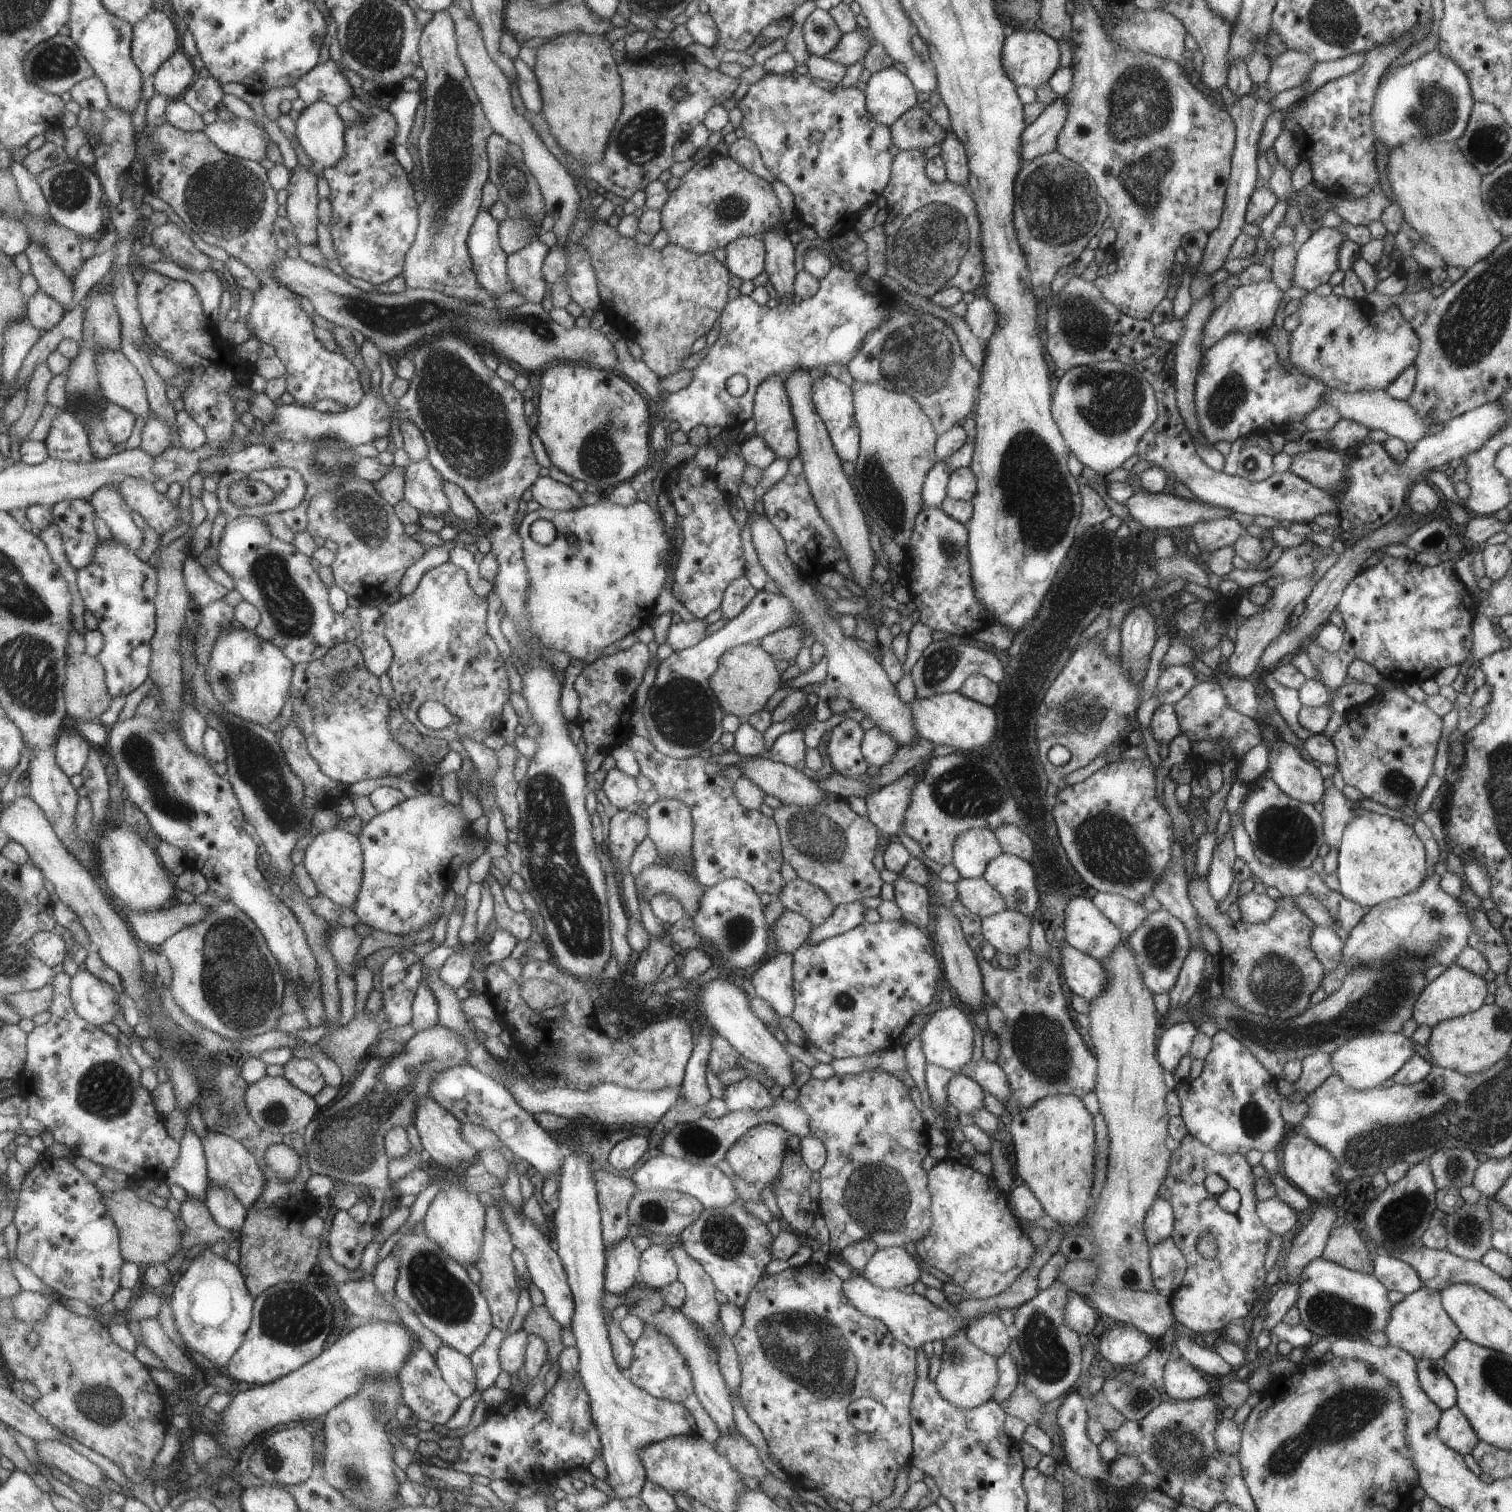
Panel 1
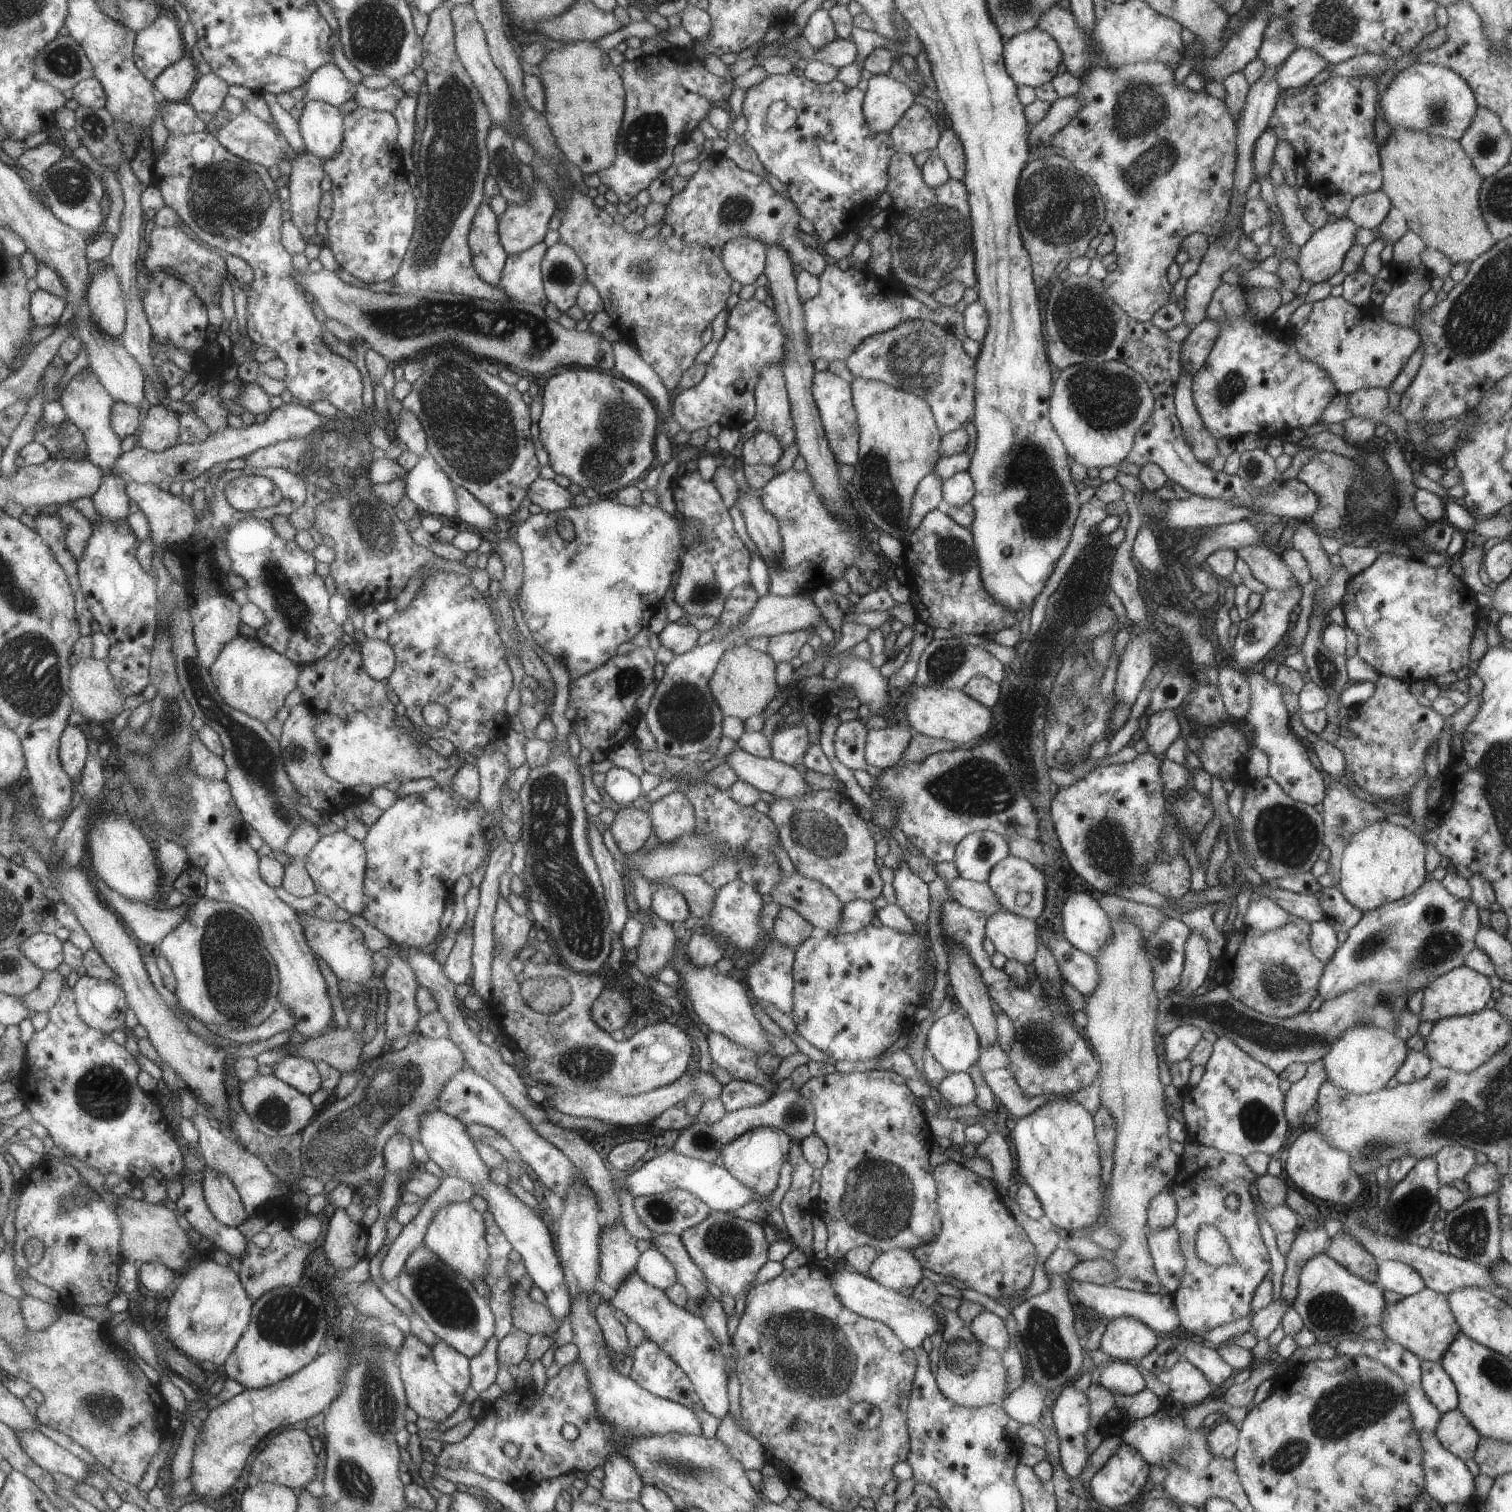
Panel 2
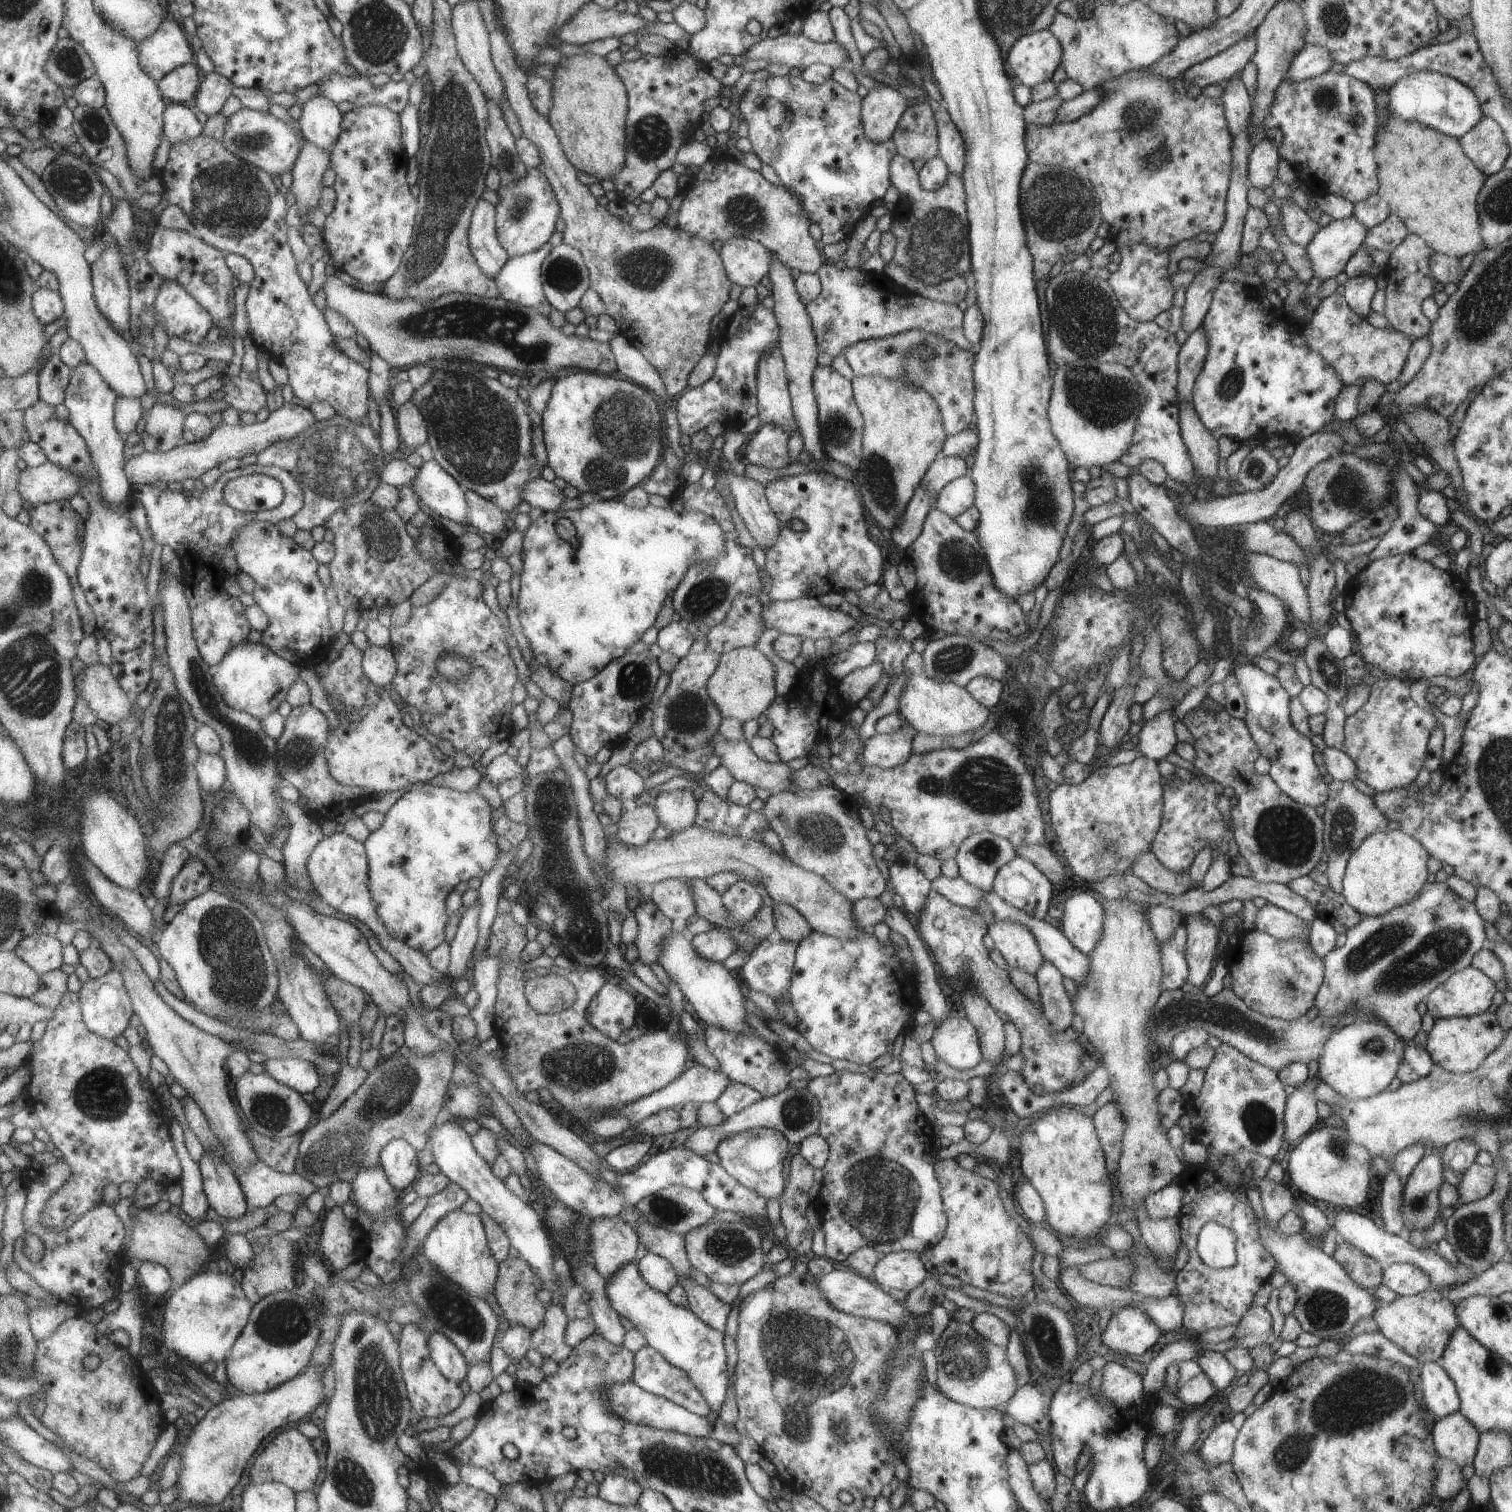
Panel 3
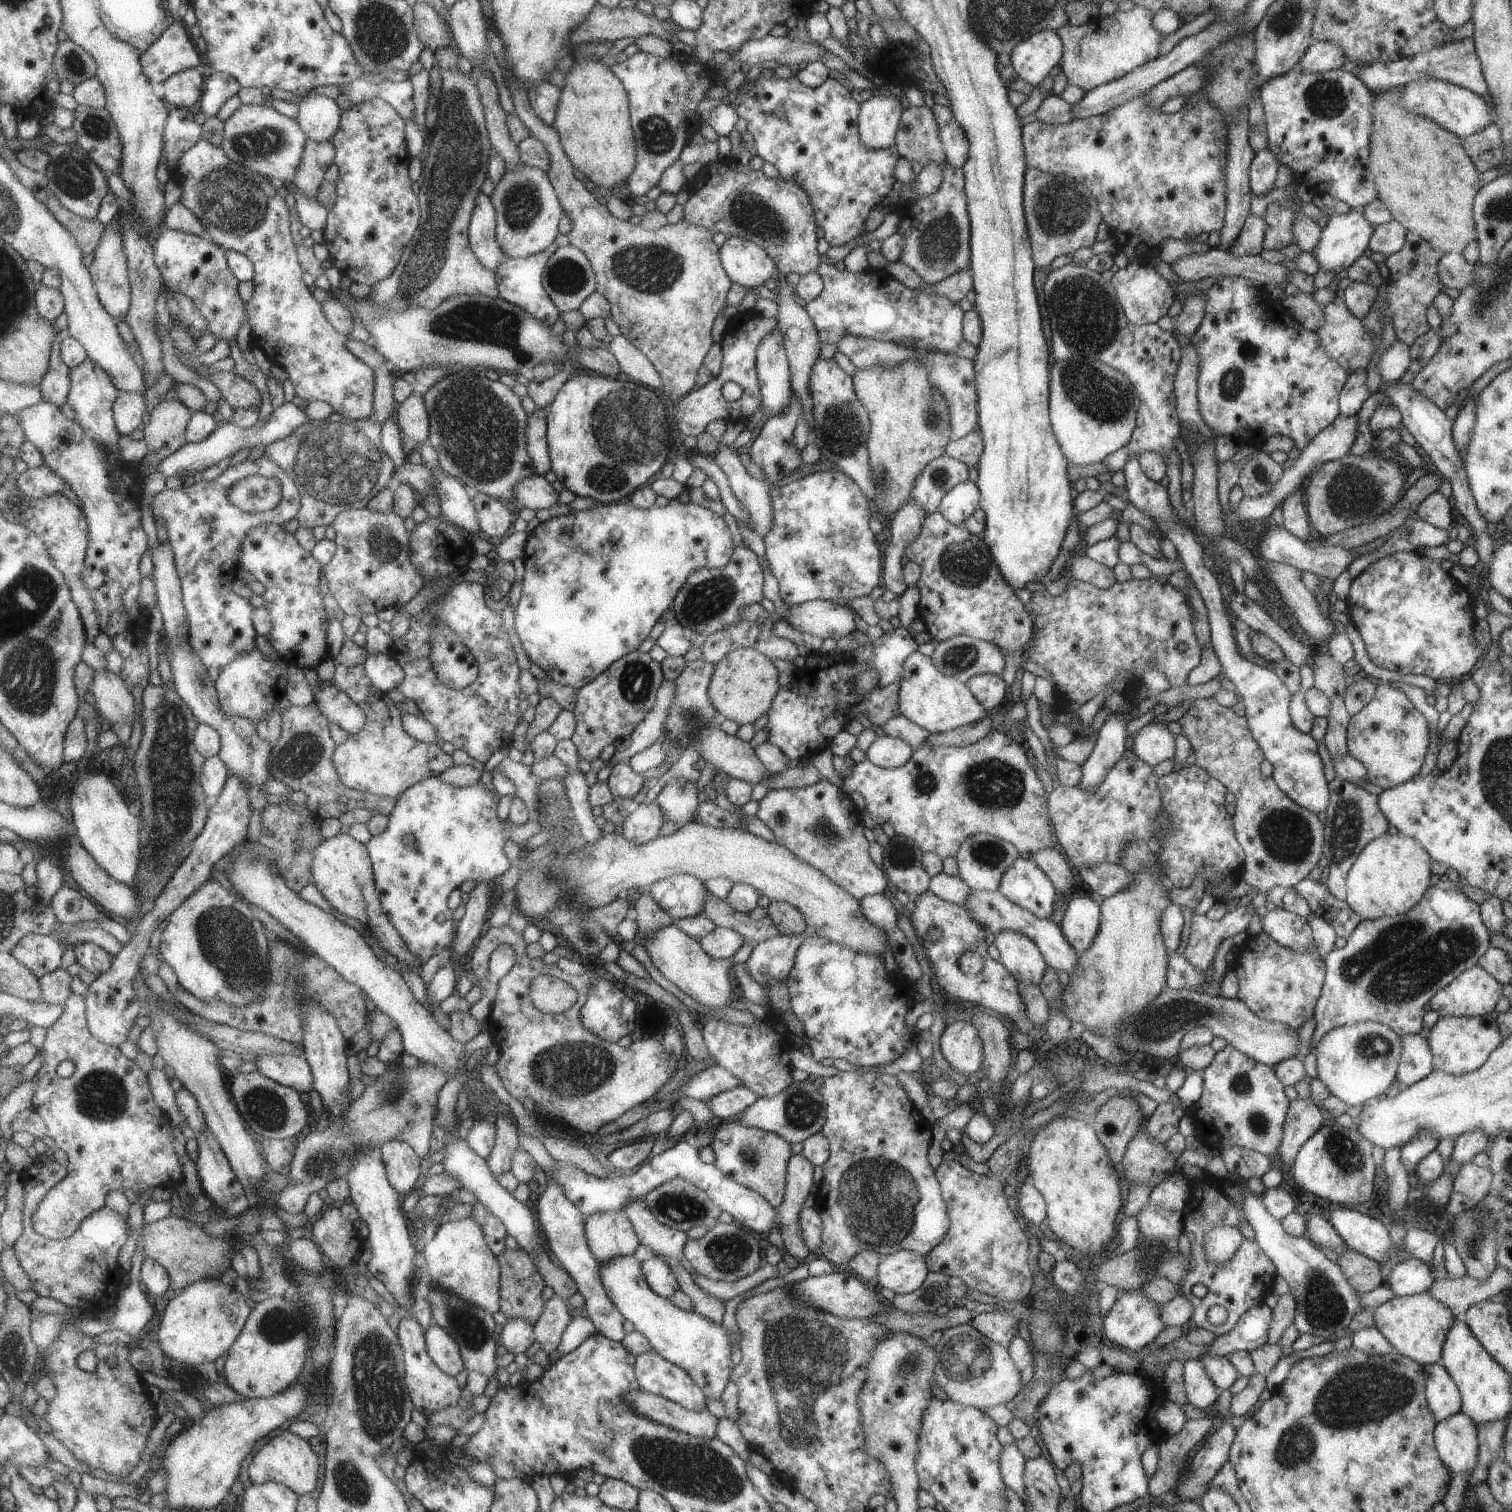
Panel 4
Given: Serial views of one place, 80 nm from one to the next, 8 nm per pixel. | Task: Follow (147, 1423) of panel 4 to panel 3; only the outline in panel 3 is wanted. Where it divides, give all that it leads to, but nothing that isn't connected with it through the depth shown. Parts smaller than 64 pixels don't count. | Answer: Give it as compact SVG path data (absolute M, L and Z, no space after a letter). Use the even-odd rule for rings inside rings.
M85 1318L66 1320L49 1338L38 1341L33 1378L46 1386L46 1408L40 1418L67 1446L81 1456L97 1462L119 1483L128 1483L137 1478L143 1462L153 1452L159 1434L167 1424L161 1410L160 1397L149 1376L139 1365L136 1352L123 1348L102 1335L96 1326ZM96 1354L101 1358L99 1366L89 1371L83 1366L83 1358Z

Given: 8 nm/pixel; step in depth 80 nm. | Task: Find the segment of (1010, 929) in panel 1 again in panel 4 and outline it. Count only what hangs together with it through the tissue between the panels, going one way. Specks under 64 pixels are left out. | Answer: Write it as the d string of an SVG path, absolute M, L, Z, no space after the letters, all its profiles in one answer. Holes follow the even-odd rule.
M1001 931L994 934L994 946L997 948L999 962L1017 983L1031 983L1038 986L1045 969L1045 959L1038 946L1025 935L1013 931Z

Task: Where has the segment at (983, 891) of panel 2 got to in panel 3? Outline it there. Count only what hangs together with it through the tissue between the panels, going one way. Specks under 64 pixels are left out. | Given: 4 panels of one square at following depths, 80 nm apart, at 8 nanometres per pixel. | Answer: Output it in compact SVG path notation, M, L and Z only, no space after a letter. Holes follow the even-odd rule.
M959 875L955 878L937 876L930 881L930 888L941 895L945 900L953 904L974 908L974 904L981 899L983 892L981 889L971 886Z

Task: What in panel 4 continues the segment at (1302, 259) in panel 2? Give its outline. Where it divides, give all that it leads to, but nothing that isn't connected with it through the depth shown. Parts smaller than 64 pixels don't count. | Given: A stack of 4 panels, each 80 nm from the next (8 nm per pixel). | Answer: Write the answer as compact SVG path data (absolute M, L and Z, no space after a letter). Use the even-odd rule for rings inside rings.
M1361 208L1330 216L1312 252L1320 268L1335 274L1349 268L1368 248L1374 228L1363 216Z

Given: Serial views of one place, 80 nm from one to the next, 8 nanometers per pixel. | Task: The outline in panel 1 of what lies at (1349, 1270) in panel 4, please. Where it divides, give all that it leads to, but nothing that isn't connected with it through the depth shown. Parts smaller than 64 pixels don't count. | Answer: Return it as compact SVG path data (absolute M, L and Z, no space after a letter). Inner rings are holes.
M1344 1222L1339 1227L1331 1229L1321 1257L1350 1271L1371 1275L1373 1252L1366 1239L1359 1236L1349 1223Z

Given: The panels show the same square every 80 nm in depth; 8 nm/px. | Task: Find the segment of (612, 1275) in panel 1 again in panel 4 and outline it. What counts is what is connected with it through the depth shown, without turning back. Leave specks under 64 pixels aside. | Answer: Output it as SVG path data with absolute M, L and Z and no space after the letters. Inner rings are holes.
M622 1211L589 1215L584 1231L589 1250L598 1264L616 1256L632 1255L639 1244L632 1224Z

